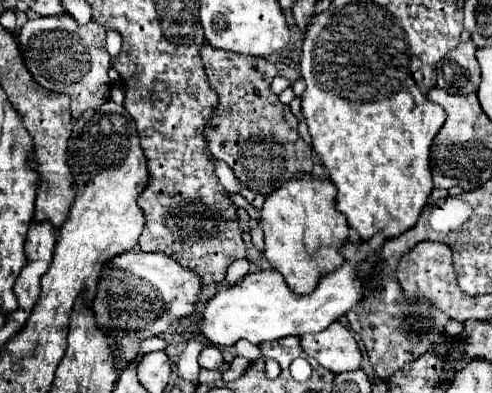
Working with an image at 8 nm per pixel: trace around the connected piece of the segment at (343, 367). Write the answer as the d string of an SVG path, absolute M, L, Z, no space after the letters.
M332 322L318 334L302 334L300 346L308 356L316 358L320 366L335 375L356 370L362 362L352 330L344 328L340 322Z

